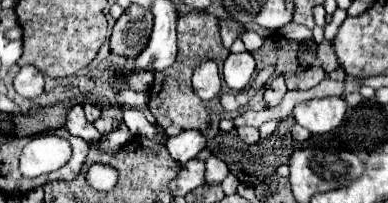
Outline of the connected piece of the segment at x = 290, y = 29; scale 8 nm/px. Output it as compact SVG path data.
M291 22L291 24L283 26L279 32L281 32L283 36L291 38L291 40L297 40L297 42L311 38L311 30L309 30L309 28L305 28L305 26L299 26L299 24L295 24L295 22Z

